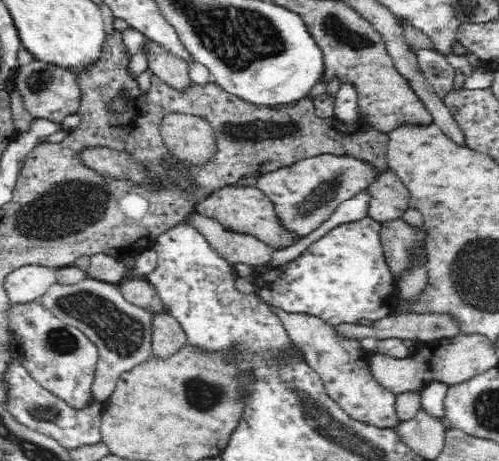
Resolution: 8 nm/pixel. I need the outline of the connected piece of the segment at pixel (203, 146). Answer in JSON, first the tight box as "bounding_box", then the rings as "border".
{"bounding_box":[159,113,214,165],"border":[[[172,113],[162,118],[159,132],[166,148],[181,164],[204,165],[214,159],[213,127],[201,117]]]}

